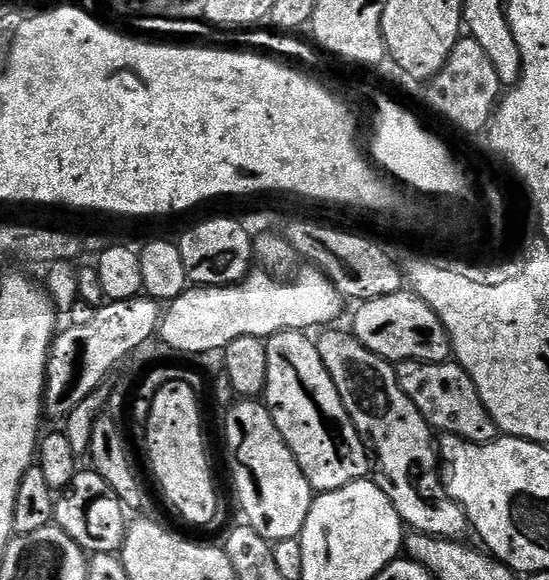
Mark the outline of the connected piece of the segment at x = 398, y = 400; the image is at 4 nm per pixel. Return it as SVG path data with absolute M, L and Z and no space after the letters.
M334 330L323 331L319 335L323 336L317 337L320 358L324 358L324 366L332 374L332 382L336 382L344 410L348 410L362 443L372 453L376 482L396 506L403 525L425 536L442 536L446 540L465 537L470 520L442 483L435 433L416 410L412 398L404 394L395 365L372 354L349 331L330 331Z

